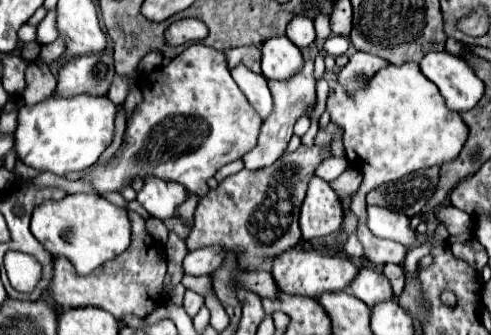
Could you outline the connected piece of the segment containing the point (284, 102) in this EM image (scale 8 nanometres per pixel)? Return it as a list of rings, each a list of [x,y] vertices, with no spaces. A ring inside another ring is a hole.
[[[305,59],[305,65],[301,67],[299,73],[295,73],[291,79],[287,81],[275,81],[275,79],[267,79],[269,83],[269,89],[273,93],[273,103],[275,103],[275,109],[271,113],[271,117],[261,125],[261,133],[259,133],[259,141],[257,141],[257,147],[251,149],[249,153],[243,155],[243,163],[247,169],[261,169],[261,167],[267,167],[271,163],[275,163],[291,135],[293,135],[293,125],[297,123],[299,117],[311,117],[313,115],[313,109],[317,105],[317,95],[315,95],[315,75],[313,75],[313,59]]]

